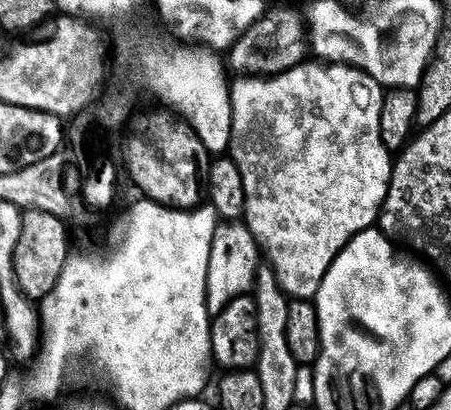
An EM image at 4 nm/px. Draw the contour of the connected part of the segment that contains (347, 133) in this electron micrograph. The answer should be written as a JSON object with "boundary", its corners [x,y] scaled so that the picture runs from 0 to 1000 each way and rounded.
{"boundary":[[[670,151],[603,190],[525,190],[512,205],[517,324],[508,371],[539,424],[539,544],[583,607],[623,710],[659,732],[694,732],[752,617],[798,566],[838,544],[876,398],[840,327],[856,217],[772,151],[685,154]]]}

